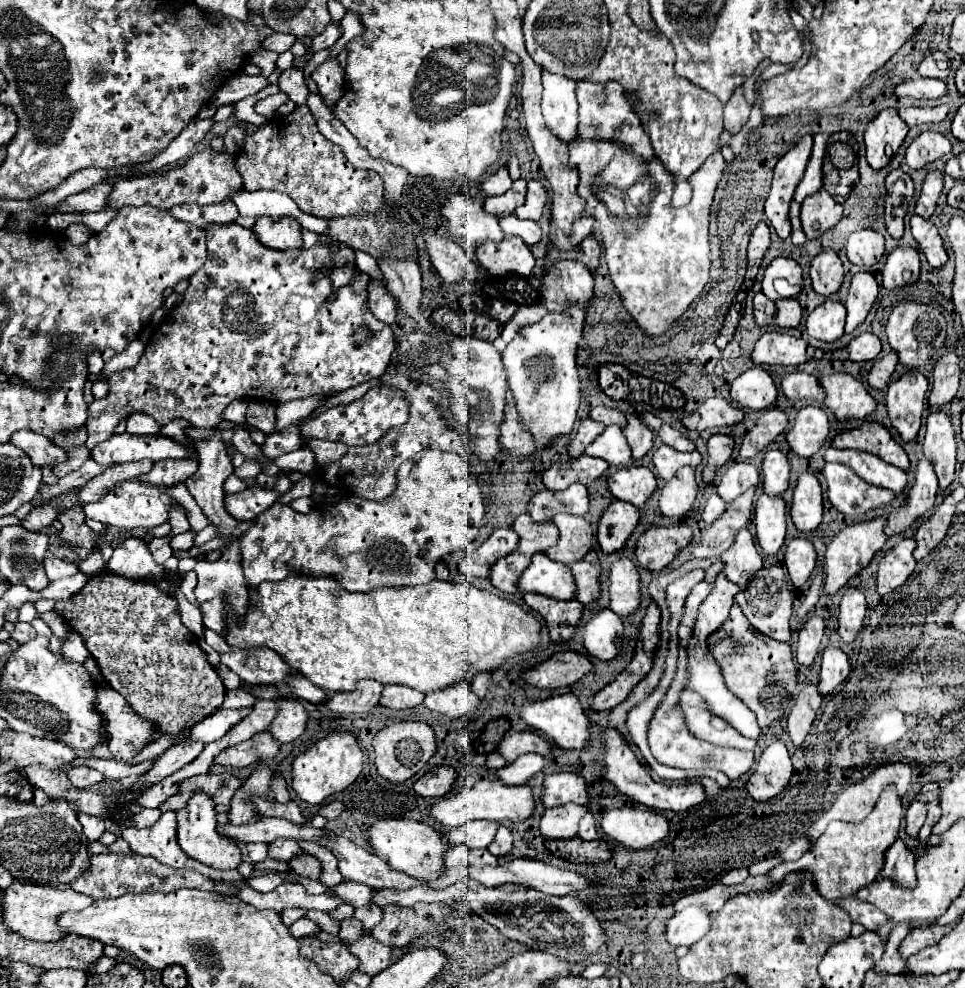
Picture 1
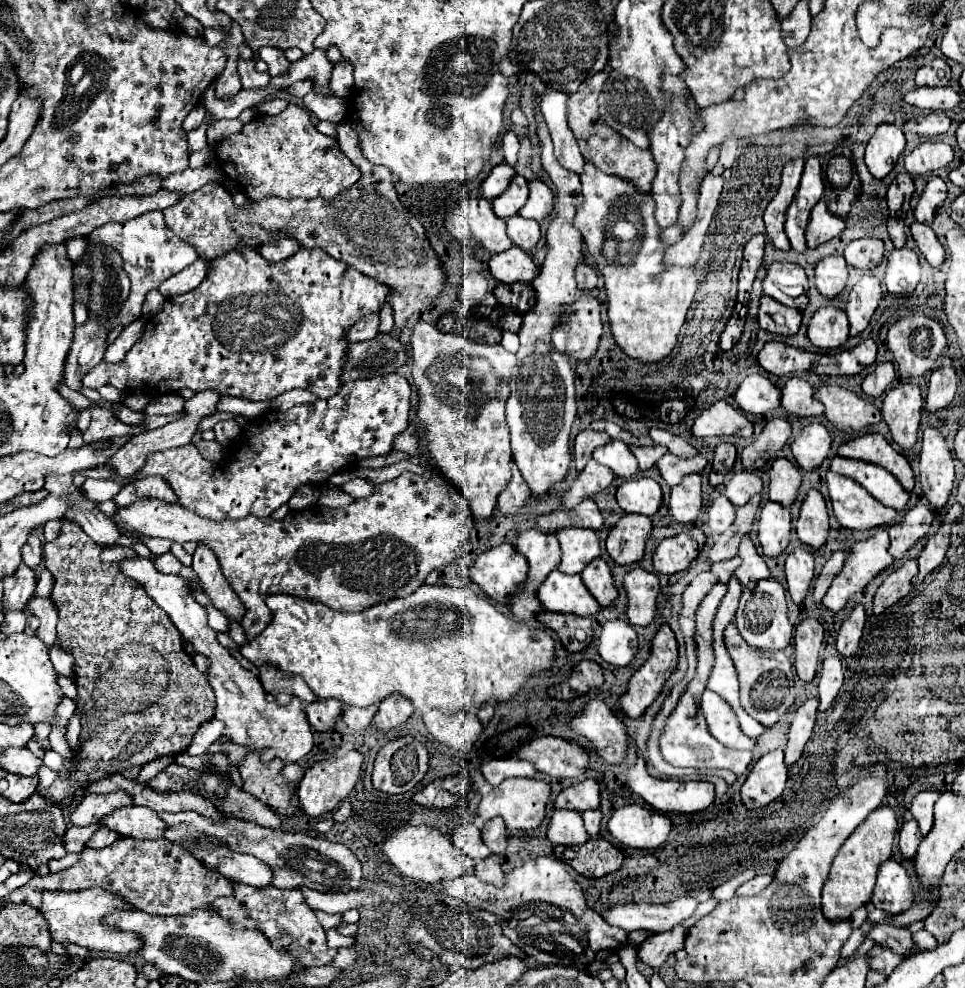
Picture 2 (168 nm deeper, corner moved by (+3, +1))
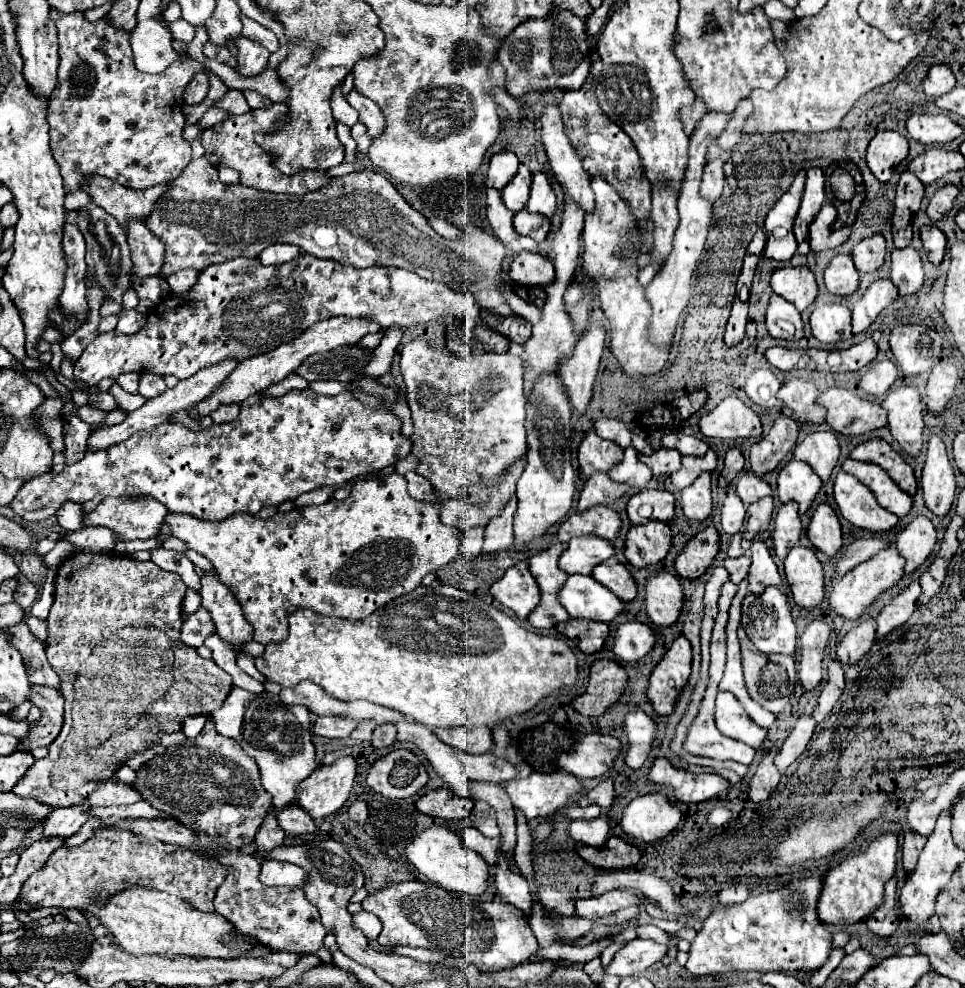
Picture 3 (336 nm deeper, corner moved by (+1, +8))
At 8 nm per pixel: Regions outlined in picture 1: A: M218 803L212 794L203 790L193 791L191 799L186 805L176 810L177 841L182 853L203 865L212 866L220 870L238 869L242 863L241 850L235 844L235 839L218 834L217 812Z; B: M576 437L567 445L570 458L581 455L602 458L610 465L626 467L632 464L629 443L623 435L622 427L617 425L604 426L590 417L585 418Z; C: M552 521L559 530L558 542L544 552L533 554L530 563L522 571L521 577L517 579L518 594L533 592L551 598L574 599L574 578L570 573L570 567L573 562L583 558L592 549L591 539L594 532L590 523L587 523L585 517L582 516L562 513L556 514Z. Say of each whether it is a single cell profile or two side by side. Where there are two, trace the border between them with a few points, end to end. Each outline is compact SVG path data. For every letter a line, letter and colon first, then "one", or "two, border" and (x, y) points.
A: one
B: two, border (605, 427), (581, 451), (582, 454)
C: two, border (544, 552), (548, 557), (569, 567)

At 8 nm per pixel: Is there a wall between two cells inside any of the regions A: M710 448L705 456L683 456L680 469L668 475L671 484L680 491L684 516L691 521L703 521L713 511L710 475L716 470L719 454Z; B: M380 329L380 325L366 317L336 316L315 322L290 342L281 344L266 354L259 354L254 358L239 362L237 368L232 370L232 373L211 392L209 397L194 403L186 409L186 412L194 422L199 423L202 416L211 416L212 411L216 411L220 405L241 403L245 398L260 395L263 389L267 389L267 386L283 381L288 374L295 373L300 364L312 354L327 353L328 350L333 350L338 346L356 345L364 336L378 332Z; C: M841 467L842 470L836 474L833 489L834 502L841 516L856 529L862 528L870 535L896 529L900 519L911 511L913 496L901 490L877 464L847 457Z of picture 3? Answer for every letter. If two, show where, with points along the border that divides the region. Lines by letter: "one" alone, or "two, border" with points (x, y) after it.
A: two, border (711, 472), (704, 471), (680, 491)
B: one
C: two, border (842, 471), (857, 477), (882, 506), (901, 518)

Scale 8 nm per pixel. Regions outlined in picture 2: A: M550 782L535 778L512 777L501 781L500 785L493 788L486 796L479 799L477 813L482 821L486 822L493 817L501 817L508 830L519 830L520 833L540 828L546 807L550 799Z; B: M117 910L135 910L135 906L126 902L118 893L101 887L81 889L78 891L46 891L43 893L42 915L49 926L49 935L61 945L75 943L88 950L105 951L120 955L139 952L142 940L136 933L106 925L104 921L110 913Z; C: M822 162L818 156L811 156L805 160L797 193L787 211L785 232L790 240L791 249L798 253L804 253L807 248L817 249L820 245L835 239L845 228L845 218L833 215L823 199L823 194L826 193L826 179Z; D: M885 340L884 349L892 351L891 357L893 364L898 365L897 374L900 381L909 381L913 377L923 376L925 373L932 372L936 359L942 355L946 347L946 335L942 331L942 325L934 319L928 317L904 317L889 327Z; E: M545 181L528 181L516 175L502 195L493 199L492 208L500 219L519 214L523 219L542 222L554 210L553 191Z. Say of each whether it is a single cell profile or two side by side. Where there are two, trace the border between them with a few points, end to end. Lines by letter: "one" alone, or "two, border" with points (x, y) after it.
A: one
B: one
C: two, border (822, 199), (810, 211), (804, 231), (807, 247)
D: one
E: two, border (529, 182), (528, 196), (519, 209), (519, 213)

